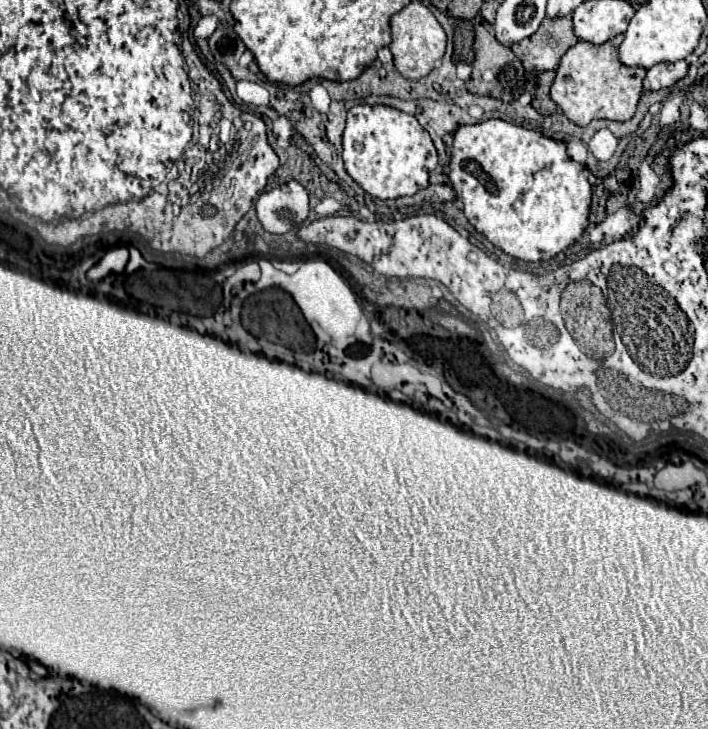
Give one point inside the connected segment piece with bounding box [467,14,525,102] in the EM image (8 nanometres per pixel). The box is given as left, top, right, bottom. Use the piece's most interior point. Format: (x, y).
(490, 55)

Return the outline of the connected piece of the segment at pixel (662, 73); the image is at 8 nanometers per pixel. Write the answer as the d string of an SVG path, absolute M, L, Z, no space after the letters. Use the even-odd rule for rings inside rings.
M677 60L677 62L661 62L655 64L653 68L647 70L643 88L645 90L661 90L667 86L673 86L677 80L681 80L687 74L687 62Z

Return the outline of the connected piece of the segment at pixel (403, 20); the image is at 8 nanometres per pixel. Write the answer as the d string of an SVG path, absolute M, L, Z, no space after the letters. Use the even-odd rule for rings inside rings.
M411 2L401 12L391 16L391 34L393 42L389 44L389 48L395 60L395 68L409 80L427 76L435 68L435 62L441 60L445 54L445 30L423 2Z

